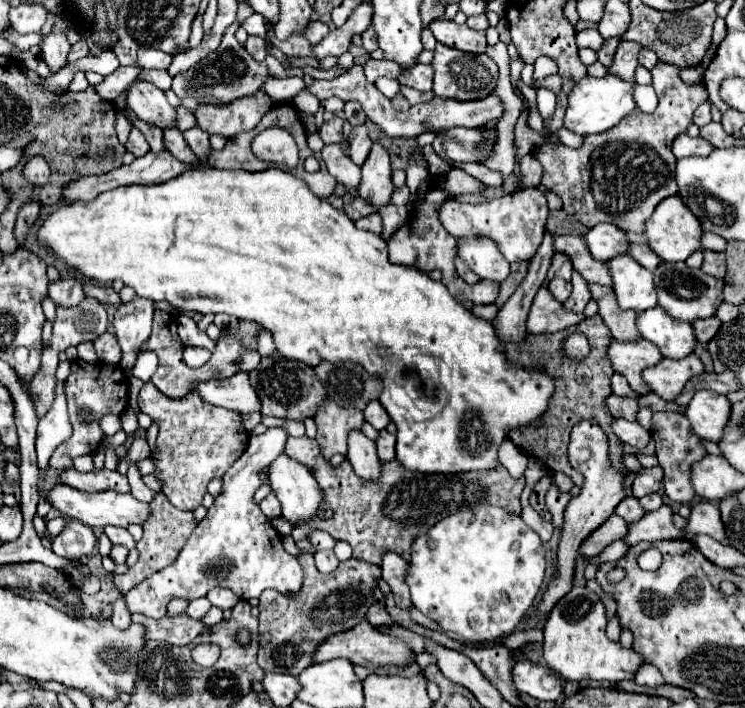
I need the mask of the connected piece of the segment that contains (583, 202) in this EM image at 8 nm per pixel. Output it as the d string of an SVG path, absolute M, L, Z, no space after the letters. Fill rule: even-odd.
M657 63L651 69L652 86L659 96L659 105L653 113L633 111L627 115L617 127L601 133L601 135L585 135L583 145L573 149L563 143L543 143L533 147L533 155L543 165L543 179L541 185L555 191L563 201L563 211L577 217L585 227L595 227L597 223L613 223L619 229L643 233L645 221L651 217L653 209L659 201L669 195L677 193L675 183L675 157L671 153L671 143L677 135L685 133L685 129L693 123L693 111L699 103L707 101L707 91L703 83L685 83L681 79L681 69L673 67L671 63Z

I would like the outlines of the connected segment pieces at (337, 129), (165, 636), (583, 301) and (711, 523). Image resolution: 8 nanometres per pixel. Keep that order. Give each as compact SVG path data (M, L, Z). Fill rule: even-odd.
M333 115L323 123L319 133L321 133L321 139L325 143L339 143L341 141L341 129L343 129L343 121L337 115Z
M187 613L181 615L165 615L163 619L149 619L145 615L133 615L133 621L145 627L145 641L167 641L169 645L189 645L195 637L209 633L207 627L199 619L191 619Z
M573 271L573 279L571 279L571 285L573 285L573 293L571 297L563 303L565 309L571 309L571 311L583 311L585 305L589 303L591 299L591 293L587 289L587 281L581 279L581 275L577 271Z
M699 499L691 507L691 515L687 517L687 525L683 527L683 533L687 539L693 539L695 535L705 533L721 543L727 543L725 529L723 529L721 517L719 517L719 509L717 509L717 505L709 503L705 499Z

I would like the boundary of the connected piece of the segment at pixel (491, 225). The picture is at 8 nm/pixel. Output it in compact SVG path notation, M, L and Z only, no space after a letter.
M527 187L523 191L515 191L511 195L505 195L501 199L493 199L481 205L471 203L459 203L457 199L449 197L445 203L437 207L437 215L443 223L443 227L453 237L473 237L473 235L487 235L493 241L497 241L501 253L509 263L515 261L527 261L535 255L537 247L541 245L543 233L545 233L545 221L547 221L547 201L541 189Z

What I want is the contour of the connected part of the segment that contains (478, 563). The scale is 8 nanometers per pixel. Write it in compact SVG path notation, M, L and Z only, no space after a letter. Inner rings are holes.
M493 505L465 507L441 519L429 533L413 541L405 583L411 589L413 605L431 617L447 635L465 637L479 645L493 645L503 635L515 631L527 609L535 603L545 571L545 547L523 519Z

